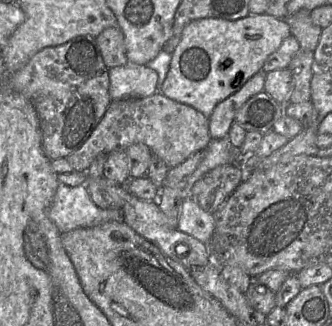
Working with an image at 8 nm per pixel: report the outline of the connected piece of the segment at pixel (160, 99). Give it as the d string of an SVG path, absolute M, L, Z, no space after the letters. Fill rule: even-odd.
M156 92L151 96L143 98L112 100L103 118L89 138L79 149L66 158L74 170L87 171L92 161L99 154L109 154L117 150L126 150L132 144L143 143L150 148L152 155L157 156L169 168L172 168L184 162L192 154L203 151L211 139L209 120L203 113L188 104L177 102L168 98L163 93Z

